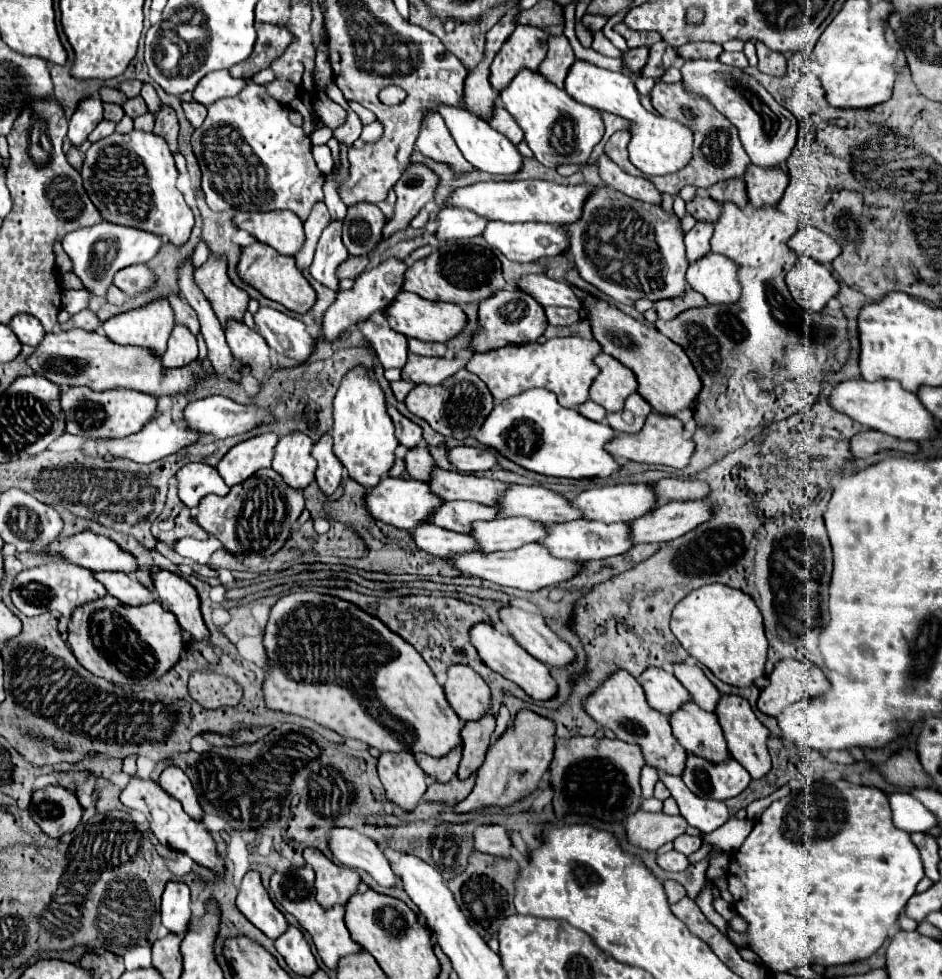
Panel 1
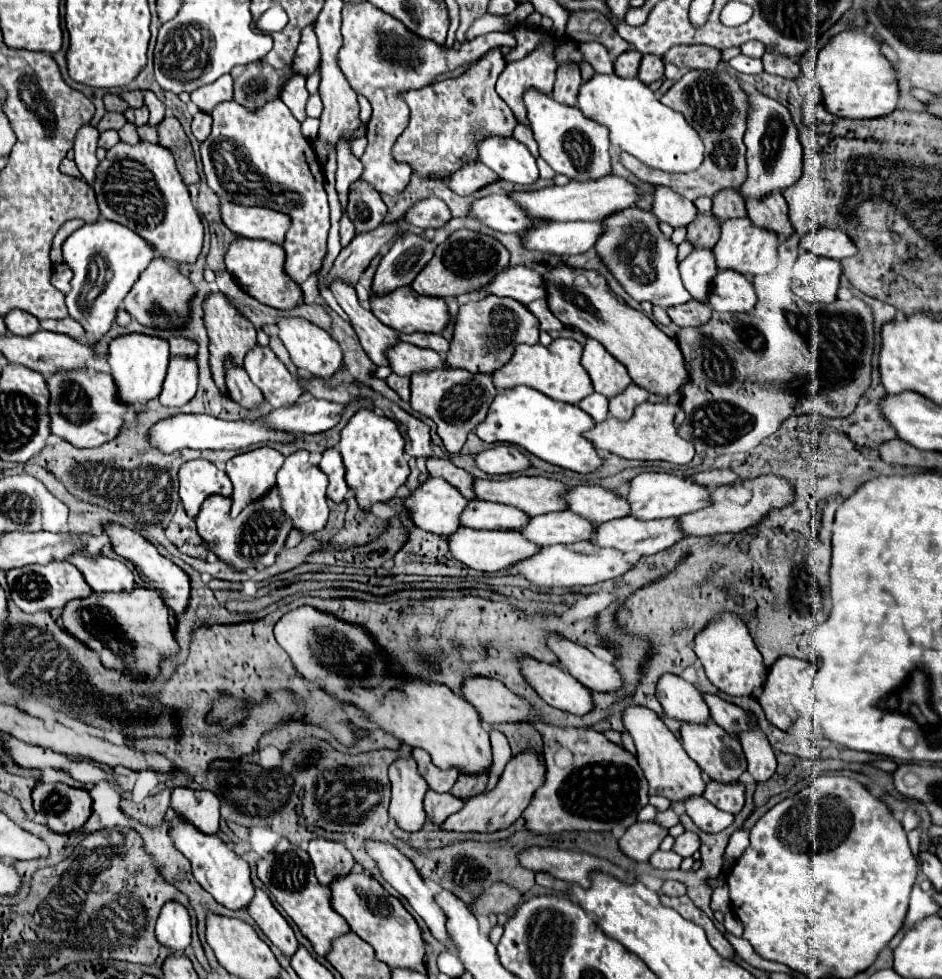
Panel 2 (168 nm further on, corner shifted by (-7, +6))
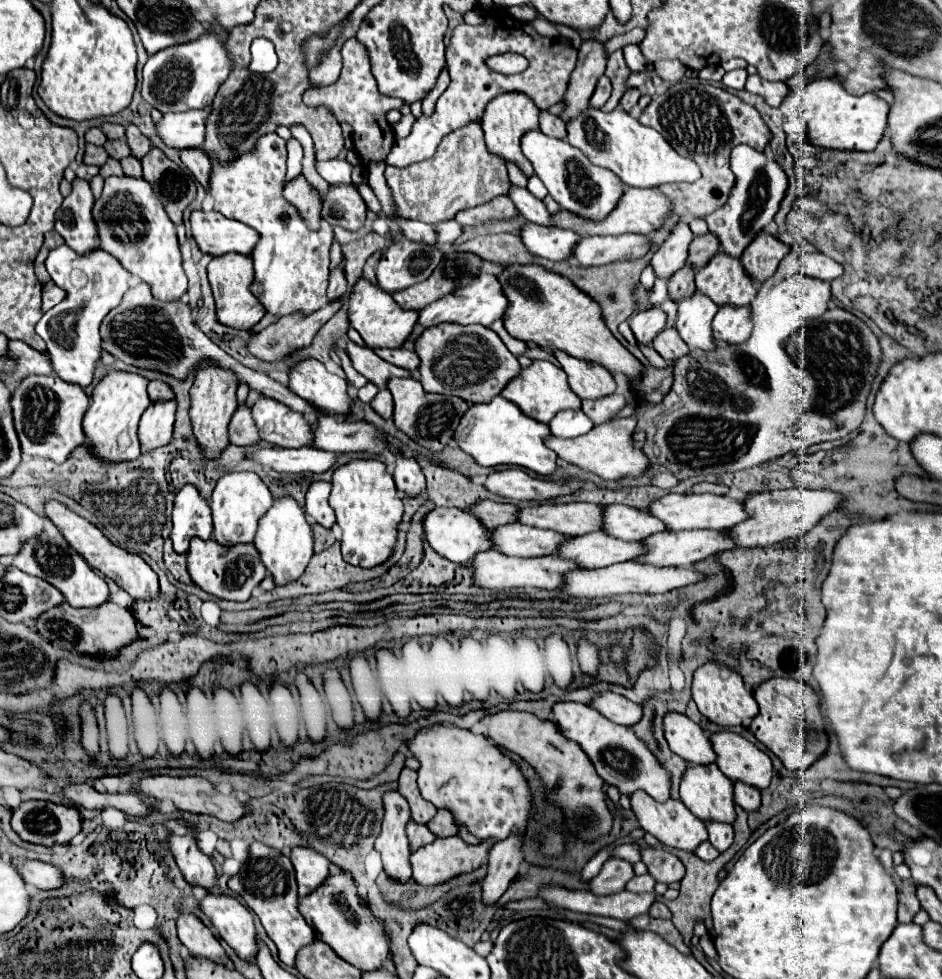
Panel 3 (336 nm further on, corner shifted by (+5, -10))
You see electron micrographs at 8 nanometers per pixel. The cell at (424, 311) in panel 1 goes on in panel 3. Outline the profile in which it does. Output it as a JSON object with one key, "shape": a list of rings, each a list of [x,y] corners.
{"shape":[[[360,278],[350,292],[348,318],[350,318],[352,328],[356,328],[360,332],[360,336],[368,348],[402,348],[402,344],[410,338],[410,334],[418,322],[418,312],[402,310],[388,292],[382,292],[374,284],[368,284],[368,280]]]}

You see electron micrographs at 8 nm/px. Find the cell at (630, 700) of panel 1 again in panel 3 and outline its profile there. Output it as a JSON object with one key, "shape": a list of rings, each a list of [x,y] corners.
{"shape":[[[636,790],[630,796],[630,804],[632,804],[632,812],[636,814],[640,826],[646,832],[654,834],[662,844],[668,844],[668,846],[674,846],[674,848],[682,848],[682,850],[694,852],[696,850],[696,844],[700,844],[700,840],[706,840],[708,838],[708,832],[706,832],[706,826],[702,824],[702,820],[698,816],[694,816],[688,808],[684,808],[684,802],[682,800],[668,798],[666,802],[656,802],[644,790]]]}

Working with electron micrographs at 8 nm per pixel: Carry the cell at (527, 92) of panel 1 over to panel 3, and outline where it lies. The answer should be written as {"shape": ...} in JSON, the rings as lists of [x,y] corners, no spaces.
{"shape":[[[530,130],[522,136],[522,152],[532,162],[534,174],[544,182],[550,196],[564,210],[578,212],[584,218],[602,220],[608,212],[612,212],[612,208],[616,206],[616,200],[620,200],[622,196],[622,186],[620,186],[618,176],[614,176],[606,168],[594,166],[568,140],[546,136],[542,130]]]}

